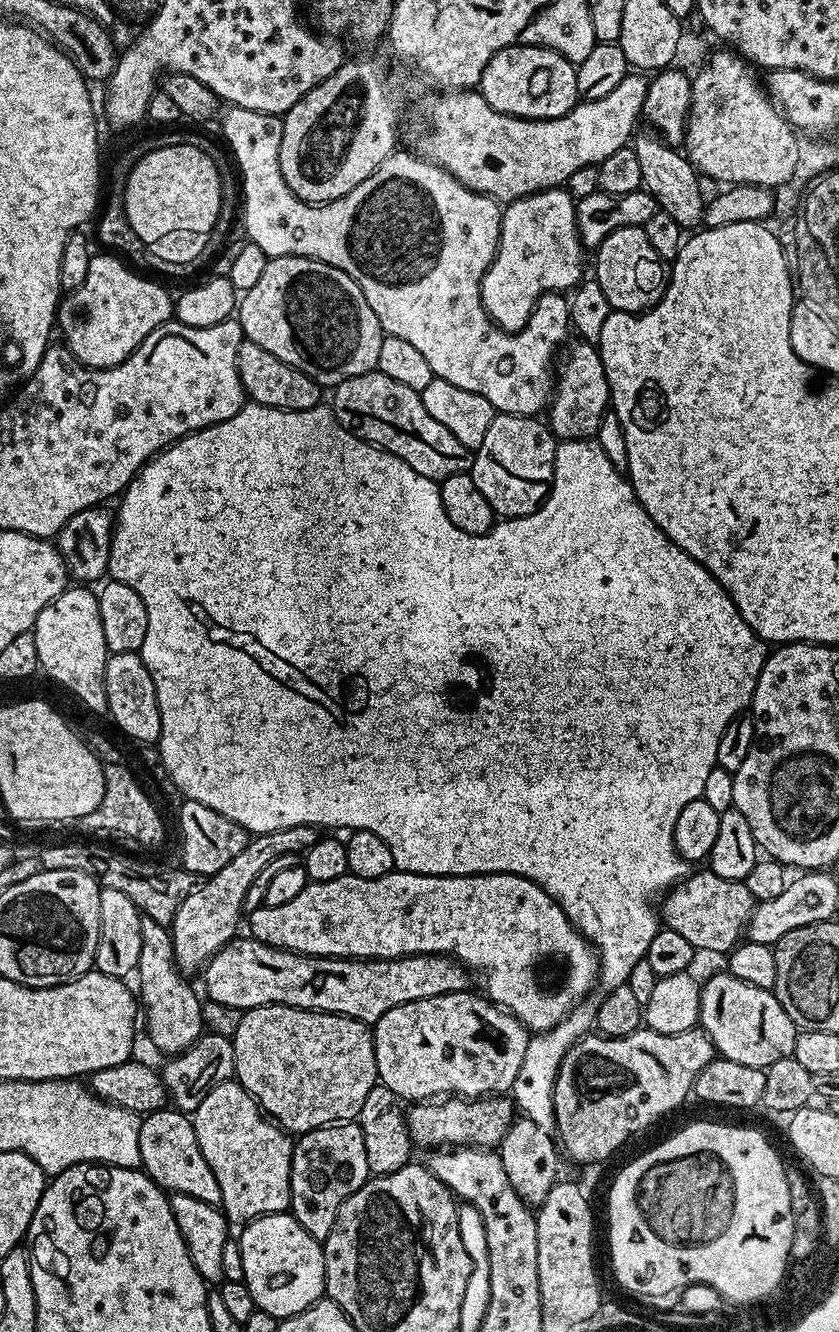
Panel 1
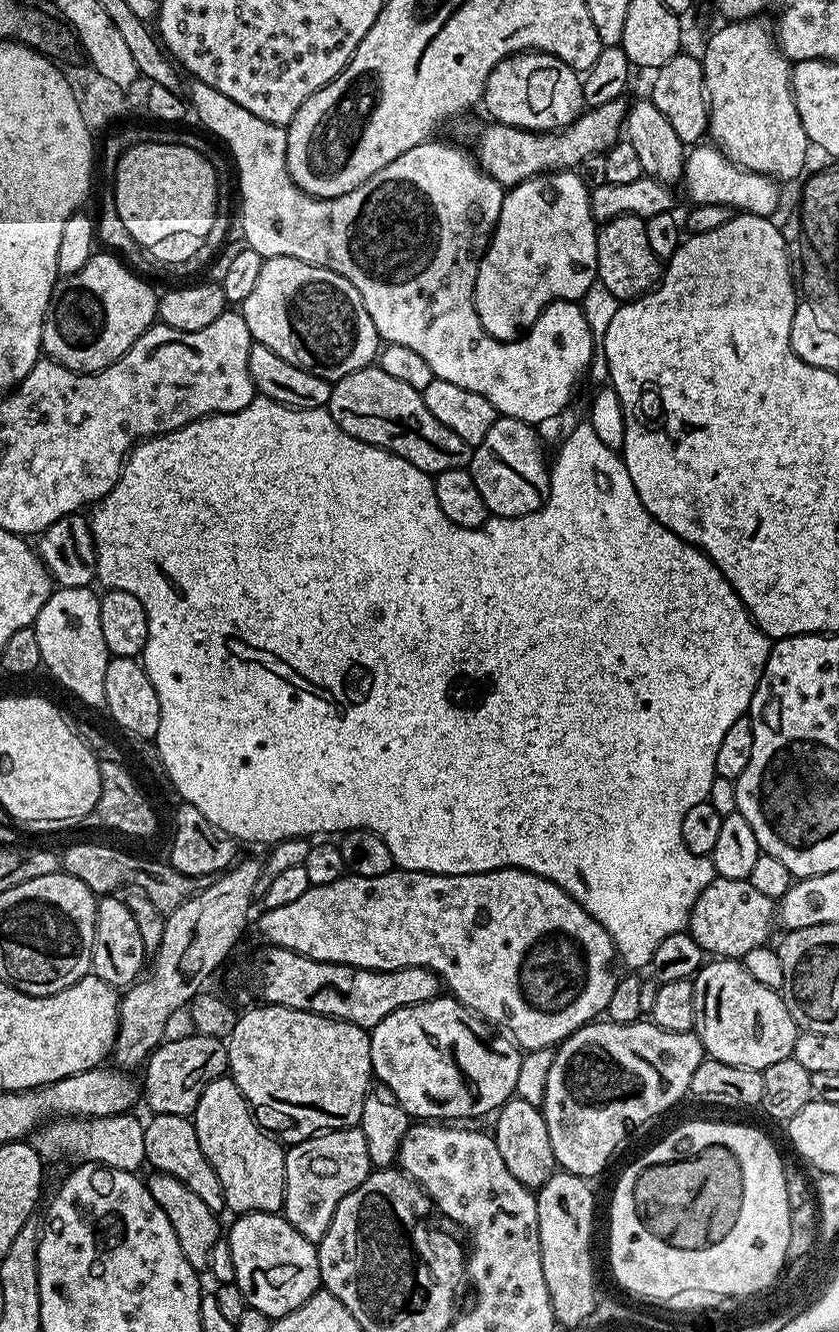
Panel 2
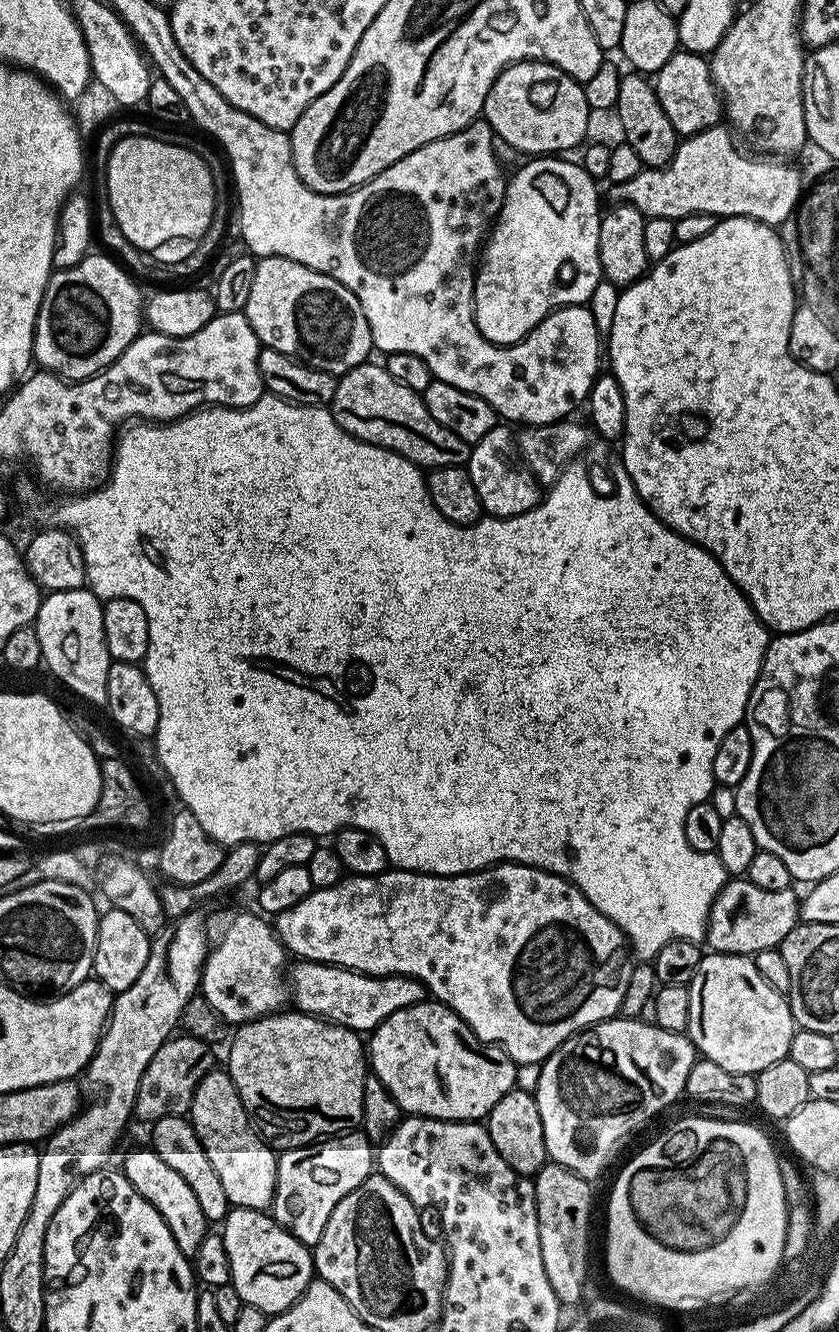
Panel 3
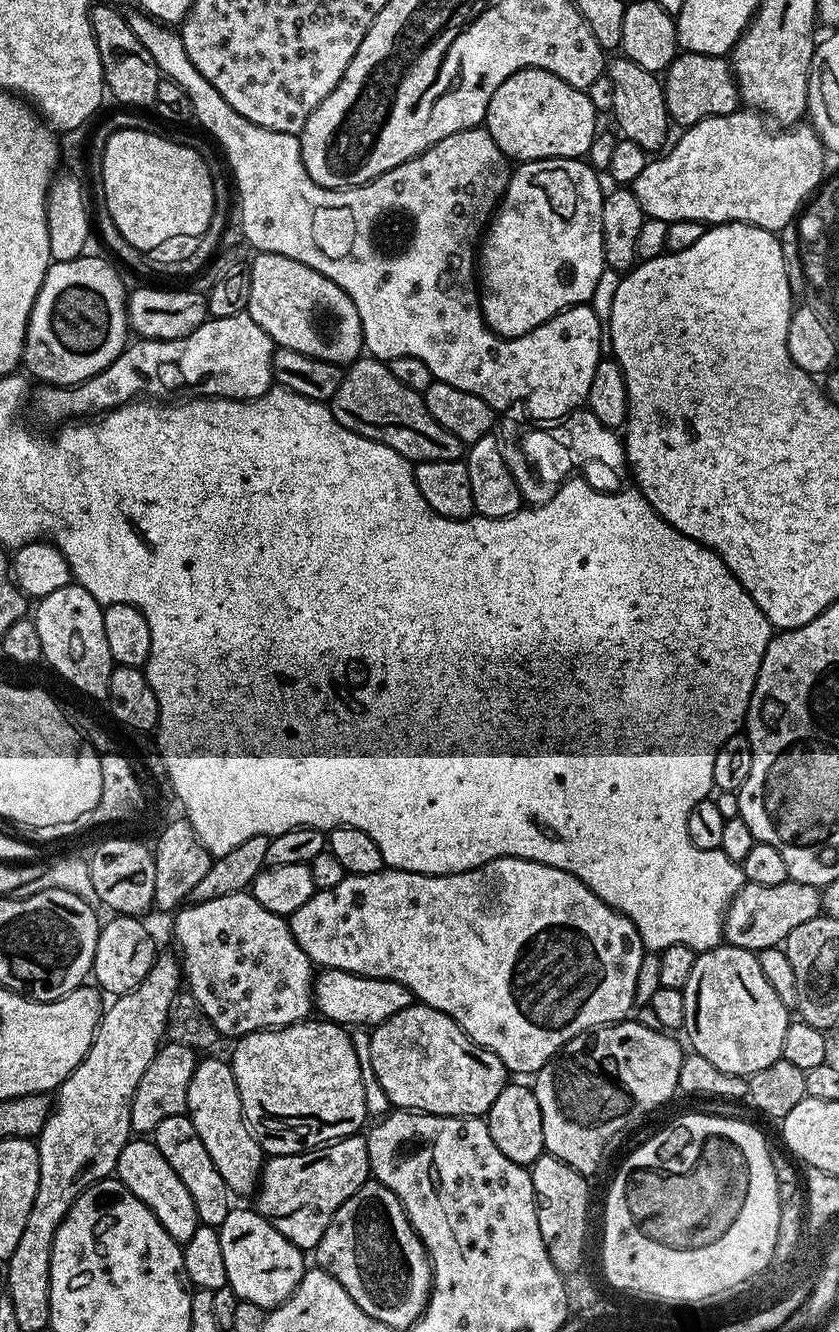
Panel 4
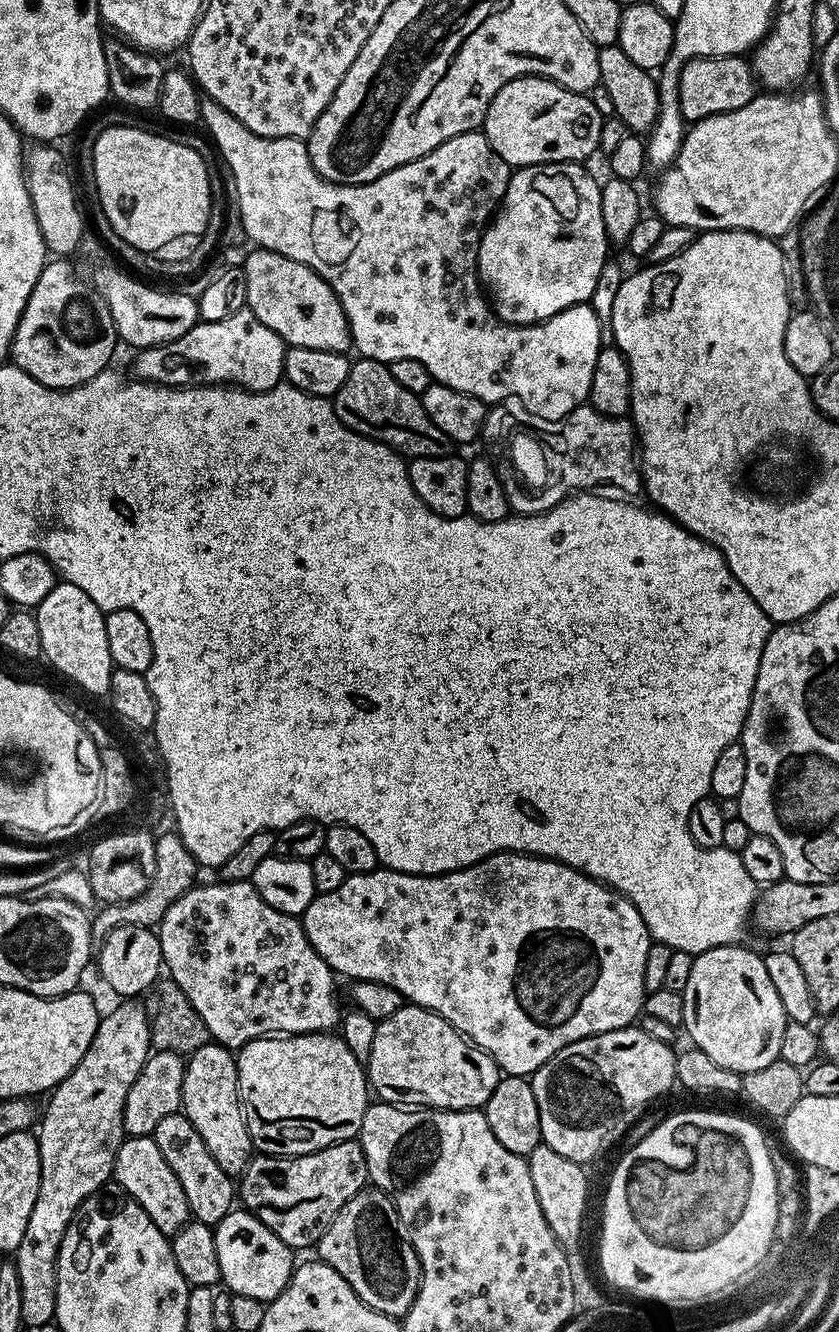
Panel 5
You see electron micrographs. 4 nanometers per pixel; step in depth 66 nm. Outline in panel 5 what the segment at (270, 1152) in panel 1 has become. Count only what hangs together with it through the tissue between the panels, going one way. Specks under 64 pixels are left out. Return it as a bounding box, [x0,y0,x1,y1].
[182,1042,254,1178]

